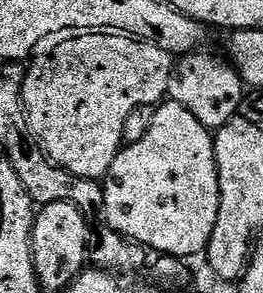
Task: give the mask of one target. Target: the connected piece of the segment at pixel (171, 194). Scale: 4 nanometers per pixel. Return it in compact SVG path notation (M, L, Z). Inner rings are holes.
M171 99L156 106L155 119L151 119L147 135L143 135L139 143L125 145L103 178L104 224L157 255L190 259L196 253L204 254L209 248L211 231L215 231L215 219L219 219L221 206L213 139L214 134L205 129L187 107Z

